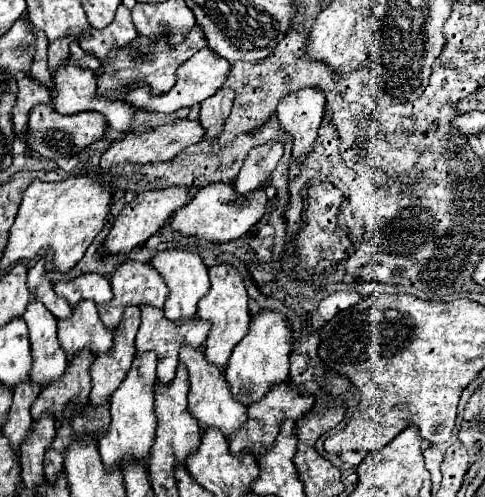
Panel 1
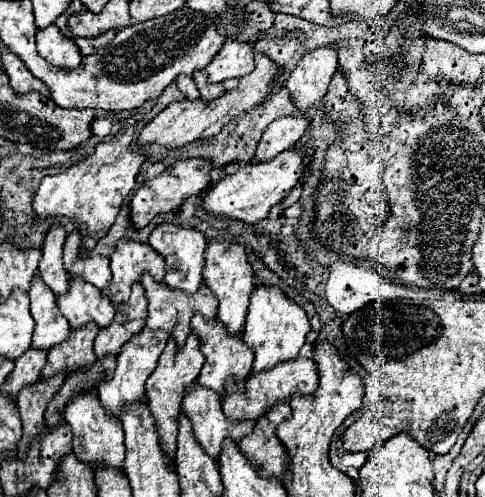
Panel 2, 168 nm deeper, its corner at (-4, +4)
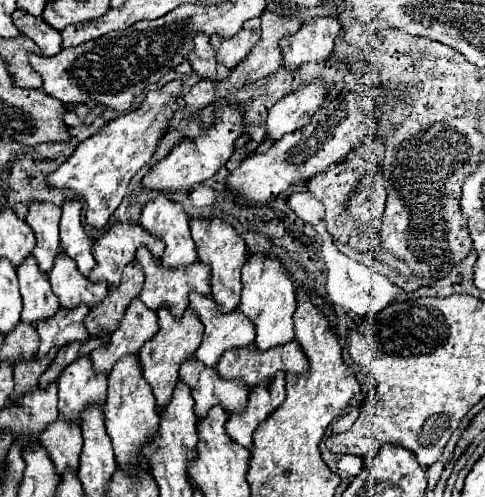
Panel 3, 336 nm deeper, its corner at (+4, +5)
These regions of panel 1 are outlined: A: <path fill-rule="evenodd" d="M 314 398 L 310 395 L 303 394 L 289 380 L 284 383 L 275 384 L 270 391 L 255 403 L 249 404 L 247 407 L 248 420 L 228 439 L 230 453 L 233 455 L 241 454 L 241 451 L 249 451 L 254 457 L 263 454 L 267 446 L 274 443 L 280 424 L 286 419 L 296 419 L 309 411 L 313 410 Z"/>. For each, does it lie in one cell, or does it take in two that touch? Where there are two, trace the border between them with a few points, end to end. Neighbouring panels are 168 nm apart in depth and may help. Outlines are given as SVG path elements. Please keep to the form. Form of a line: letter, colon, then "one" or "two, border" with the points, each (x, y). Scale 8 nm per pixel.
A: one

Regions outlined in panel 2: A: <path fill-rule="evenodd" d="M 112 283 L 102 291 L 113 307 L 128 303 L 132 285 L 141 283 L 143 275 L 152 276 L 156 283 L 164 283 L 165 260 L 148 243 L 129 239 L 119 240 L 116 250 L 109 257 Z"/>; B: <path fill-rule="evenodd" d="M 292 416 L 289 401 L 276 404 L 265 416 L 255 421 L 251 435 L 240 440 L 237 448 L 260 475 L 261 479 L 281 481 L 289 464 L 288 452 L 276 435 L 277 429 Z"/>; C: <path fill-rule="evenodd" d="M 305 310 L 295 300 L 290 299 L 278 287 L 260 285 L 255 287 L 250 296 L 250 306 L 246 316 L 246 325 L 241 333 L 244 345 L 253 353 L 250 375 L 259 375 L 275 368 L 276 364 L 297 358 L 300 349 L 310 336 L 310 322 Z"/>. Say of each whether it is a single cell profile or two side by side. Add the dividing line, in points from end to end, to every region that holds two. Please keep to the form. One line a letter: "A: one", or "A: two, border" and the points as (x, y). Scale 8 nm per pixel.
A: one
B: one
C: one

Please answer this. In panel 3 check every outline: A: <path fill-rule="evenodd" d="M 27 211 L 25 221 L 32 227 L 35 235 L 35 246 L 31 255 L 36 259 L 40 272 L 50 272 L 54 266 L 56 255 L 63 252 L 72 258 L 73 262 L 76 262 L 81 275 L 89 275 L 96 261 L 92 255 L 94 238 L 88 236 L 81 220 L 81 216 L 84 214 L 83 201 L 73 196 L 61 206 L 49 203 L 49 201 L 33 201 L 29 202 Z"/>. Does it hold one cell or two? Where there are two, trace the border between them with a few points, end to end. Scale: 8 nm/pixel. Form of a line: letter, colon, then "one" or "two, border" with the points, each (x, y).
A: two, border (61, 206), (58, 223), (58, 242), (61, 251)

